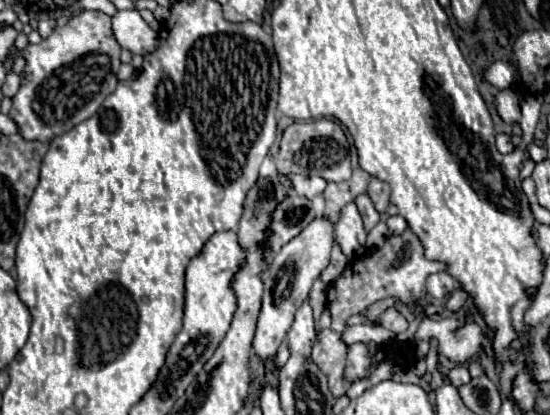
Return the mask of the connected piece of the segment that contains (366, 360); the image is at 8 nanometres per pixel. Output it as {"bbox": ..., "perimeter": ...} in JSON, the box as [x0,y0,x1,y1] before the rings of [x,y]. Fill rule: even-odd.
{"bbox":[345,344,371,382],"perimeter":[[[353,344],[353,346],[349,346],[345,376],[347,376],[351,382],[355,382],[355,380],[367,376],[367,374],[371,372],[369,364],[371,364],[371,358],[369,358],[369,354],[367,354],[365,344]]]}

